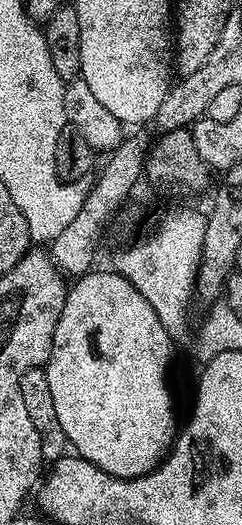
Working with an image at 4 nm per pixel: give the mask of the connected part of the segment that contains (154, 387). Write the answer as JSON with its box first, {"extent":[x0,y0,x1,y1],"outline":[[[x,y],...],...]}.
{"extent":[46,271,178,479],"outline":[[[89,271],[83,276],[77,276],[71,282],[66,295],[66,303],[62,307],[62,315],[58,315],[58,327],[54,331],[52,340],[52,354],[46,366],[50,383],[50,399],[54,399],[54,411],[58,414],[58,423],[62,423],[62,431],[66,431],[71,448],[79,456],[102,467],[102,471],[106,471],[110,475],[122,479],[134,479],[152,472],[167,457],[178,432],[176,405],[172,402],[172,389],[168,386],[168,368],[172,365],[173,334],[166,327],[162,327],[162,319],[158,319],[158,315],[154,315],[154,307],[150,307],[150,303],[146,303],[146,299],[142,299],[142,295],[138,295],[134,283],[130,283],[121,273],[115,271],[96,272]]]}

